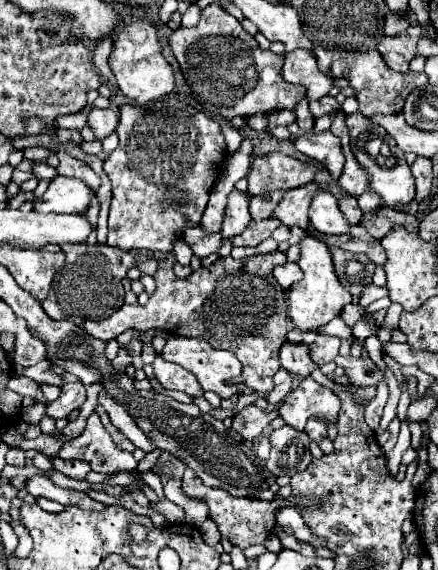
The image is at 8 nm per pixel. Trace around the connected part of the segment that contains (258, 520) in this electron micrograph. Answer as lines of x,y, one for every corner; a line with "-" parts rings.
187,467
183,481
181,481
181,491
197,501
203,501
209,507
209,517
217,523
217,529
221,533
221,537
227,537
231,545
237,545
243,549
243,545
255,545
255,543
265,543
267,537
271,535
273,527
275,527
275,513
281,507
307,507
311,503
317,503
315,499
275,499
275,501
259,501
259,499
249,499
249,497
233,497
223,489
215,489
215,487
207,487
203,485
203,481

